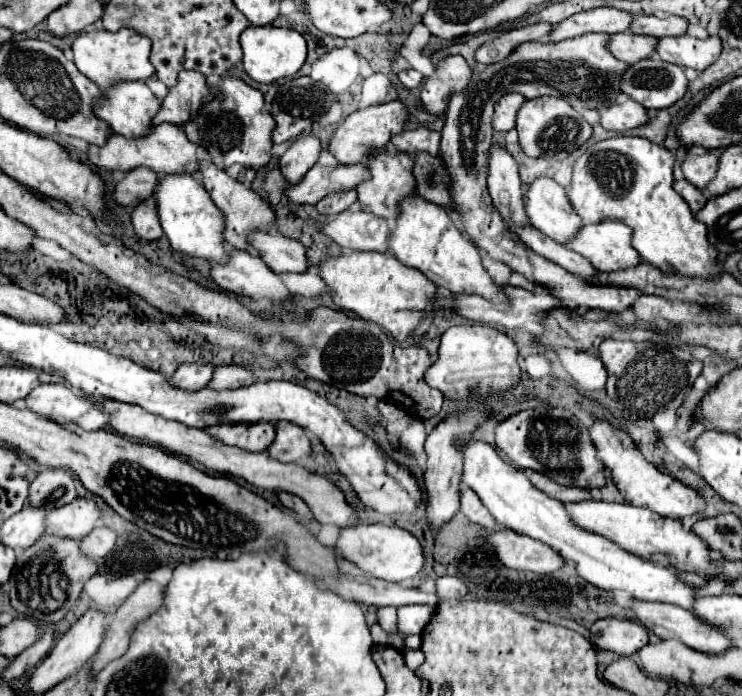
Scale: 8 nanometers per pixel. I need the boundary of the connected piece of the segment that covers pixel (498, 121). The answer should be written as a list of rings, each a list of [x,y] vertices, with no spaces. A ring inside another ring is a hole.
[[[510,93],[502,97],[496,107],[494,107],[494,117],[492,117],[492,129],[494,131],[510,131],[516,125],[516,111],[522,105],[524,97],[520,93]]]

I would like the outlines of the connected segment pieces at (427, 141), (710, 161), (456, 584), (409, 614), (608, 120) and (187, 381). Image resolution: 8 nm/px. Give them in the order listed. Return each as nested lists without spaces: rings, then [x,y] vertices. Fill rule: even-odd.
[[[416,127],[416,129],[406,129],[398,135],[394,135],[390,139],[390,143],[398,151],[404,151],[410,155],[414,155],[418,151],[426,151],[426,153],[434,155],[434,153],[438,153],[438,147],[440,147],[440,133],[426,129],[426,127]]]
[[[688,153],[684,163],[682,163],[684,177],[692,185],[696,185],[698,189],[704,189],[704,185],[714,177],[716,167],[718,167],[718,157],[712,153],[704,153],[704,155]]]
[[[440,577],[436,581],[438,597],[442,599],[462,599],[468,593],[468,585],[458,577]]]
[[[407,605],[397,609],[399,633],[389,634],[389,645],[396,649],[403,648],[403,641],[407,636],[420,635],[426,623],[432,617],[430,607],[420,607],[420,605]]]
[[[628,99],[626,103],[610,103],[600,113],[600,121],[604,129],[612,131],[628,131],[640,127],[648,121],[648,113],[636,101]]]
[[[182,363],[176,373],[172,375],[174,385],[182,385],[182,389],[202,389],[210,383],[214,375],[214,365],[200,365],[200,363]]]

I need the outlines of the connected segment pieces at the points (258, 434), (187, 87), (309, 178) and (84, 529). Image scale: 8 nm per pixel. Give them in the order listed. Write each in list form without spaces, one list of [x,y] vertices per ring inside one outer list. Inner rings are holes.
[[[226,423],[212,425],[206,429],[212,437],[226,445],[234,445],[246,451],[264,451],[276,437],[276,427],[272,423]]]
[[[180,71],[178,83],[162,99],[162,107],[152,119],[152,125],[186,123],[194,115],[194,109],[202,105],[204,97],[214,97],[214,89],[208,87],[204,75],[198,71]]]
[[[316,163],[300,183],[286,185],[284,195],[292,203],[316,205],[328,193],[354,189],[358,181],[362,181],[362,177],[366,177],[366,165],[324,167]]]
[[[78,497],[68,505],[52,509],[46,515],[46,533],[82,539],[86,537],[100,519],[100,507],[94,499]]]

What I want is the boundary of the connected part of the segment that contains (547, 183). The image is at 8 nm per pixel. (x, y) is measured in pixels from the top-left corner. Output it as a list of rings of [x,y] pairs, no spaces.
[[[538,177],[526,187],[524,207],[530,223],[558,243],[572,237],[582,225],[580,217],[566,201],[564,187],[550,177]]]

